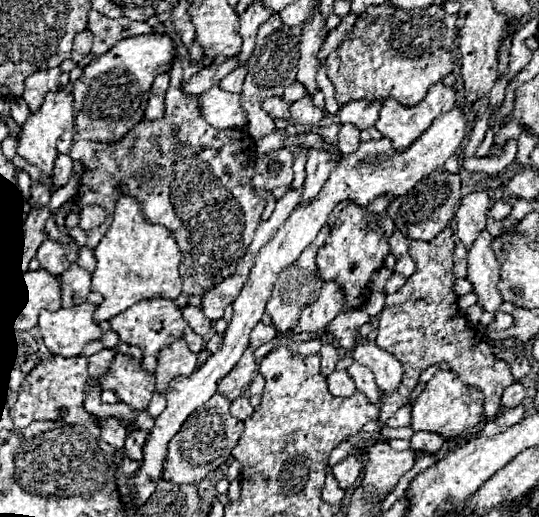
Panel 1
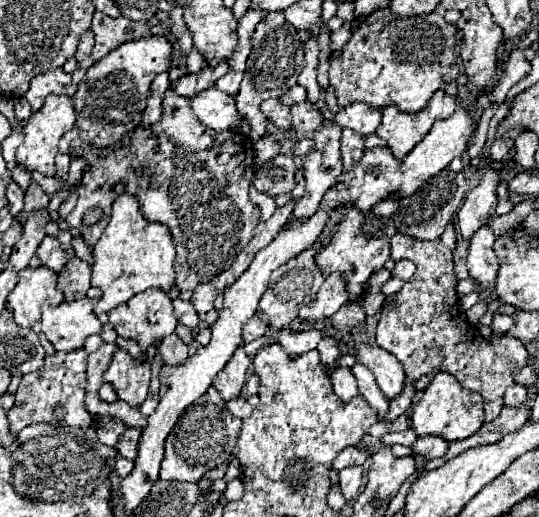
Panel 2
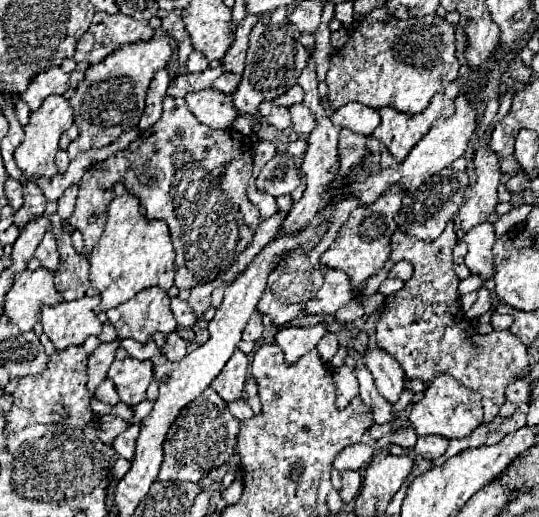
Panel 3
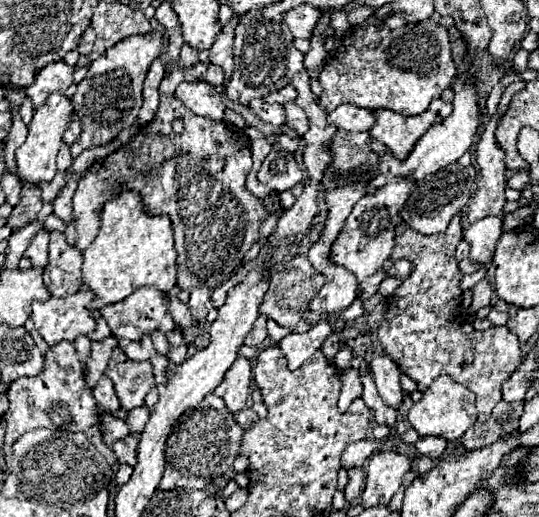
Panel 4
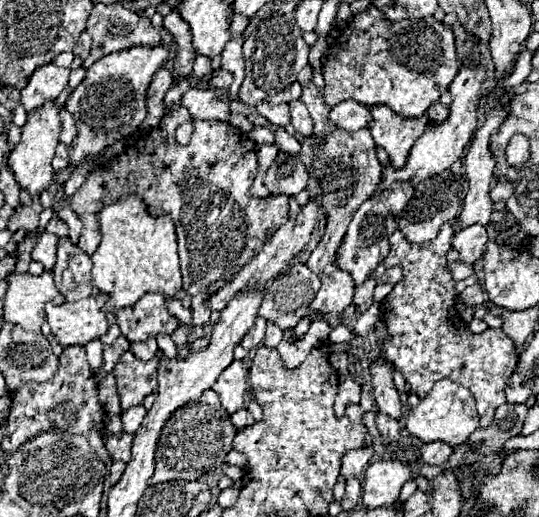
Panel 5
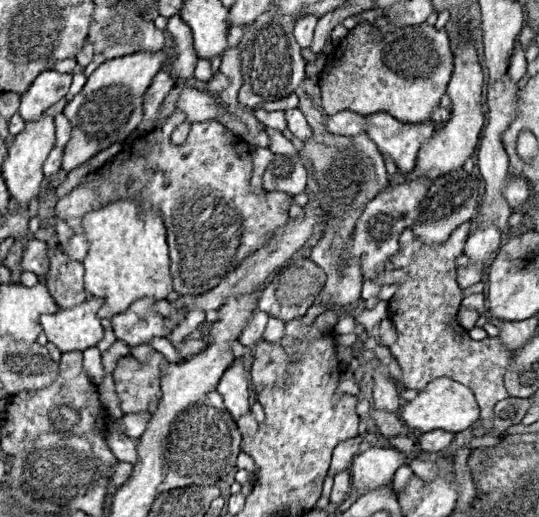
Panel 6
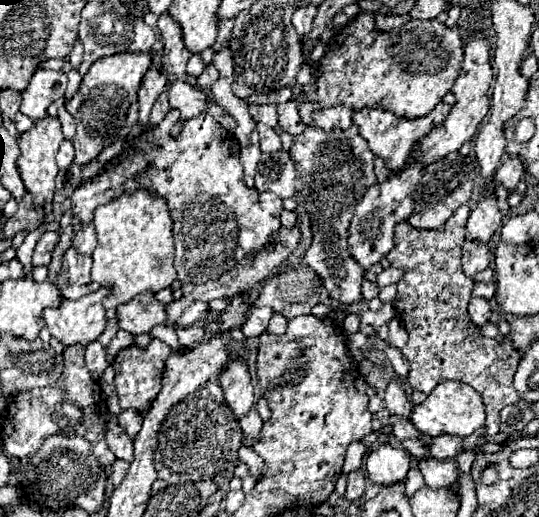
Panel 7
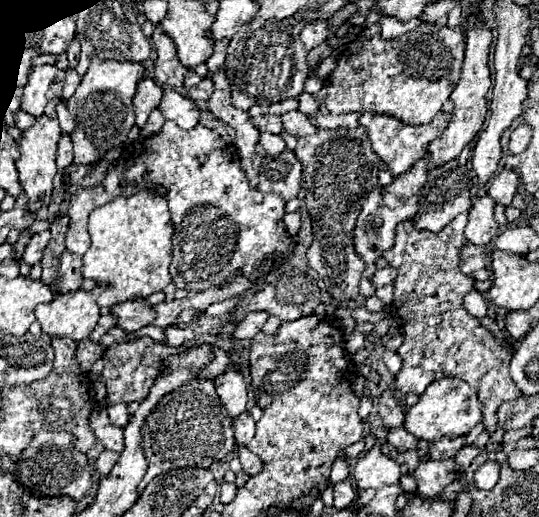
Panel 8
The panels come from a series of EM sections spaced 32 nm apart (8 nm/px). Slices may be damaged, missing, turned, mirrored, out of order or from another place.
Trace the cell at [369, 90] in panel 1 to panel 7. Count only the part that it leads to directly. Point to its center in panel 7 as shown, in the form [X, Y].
[408, 71]

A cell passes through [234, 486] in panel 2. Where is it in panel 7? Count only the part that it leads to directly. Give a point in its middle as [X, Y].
[236, 498]

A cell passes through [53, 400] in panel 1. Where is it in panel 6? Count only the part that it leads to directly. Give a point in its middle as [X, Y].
[58, 409]

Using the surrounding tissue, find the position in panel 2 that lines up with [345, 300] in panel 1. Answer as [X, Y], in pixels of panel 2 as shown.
[344, 299]

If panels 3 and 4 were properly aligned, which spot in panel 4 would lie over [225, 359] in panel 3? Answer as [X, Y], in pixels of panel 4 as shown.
[229, 365]

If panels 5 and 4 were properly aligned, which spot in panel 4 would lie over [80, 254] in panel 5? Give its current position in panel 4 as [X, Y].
[71, 251]

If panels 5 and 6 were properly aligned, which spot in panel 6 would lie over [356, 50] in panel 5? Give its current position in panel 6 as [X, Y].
[351, 65]

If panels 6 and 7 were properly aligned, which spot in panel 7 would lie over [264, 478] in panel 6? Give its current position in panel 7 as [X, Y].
[269, 472]

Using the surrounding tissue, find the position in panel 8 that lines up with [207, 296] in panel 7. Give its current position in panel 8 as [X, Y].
[201, 300]

